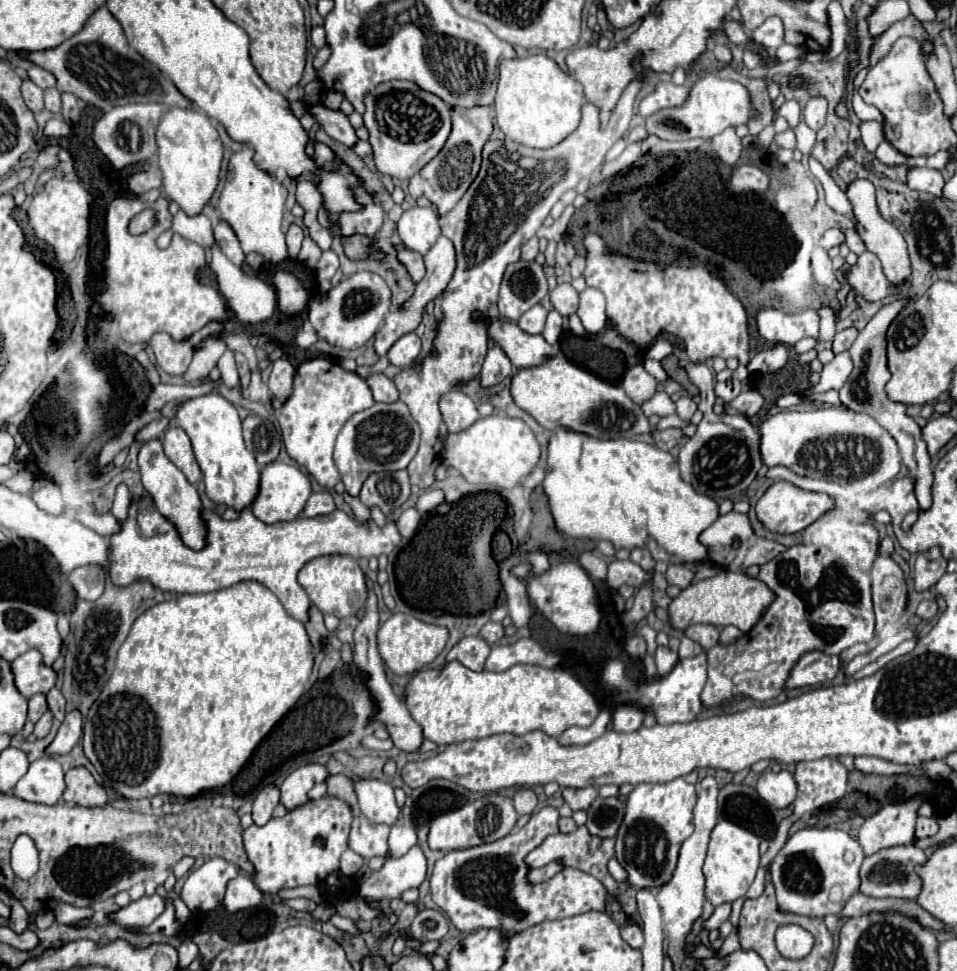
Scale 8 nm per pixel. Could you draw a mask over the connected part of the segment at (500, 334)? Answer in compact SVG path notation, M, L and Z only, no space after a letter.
M492 320L488 324L488 334L494 342L504 346L504 352L508 358L512 358L512 364L518 370L542 366L550 356L554 356L552 346L544 340L542 334L528 334L520 330L516 322Z

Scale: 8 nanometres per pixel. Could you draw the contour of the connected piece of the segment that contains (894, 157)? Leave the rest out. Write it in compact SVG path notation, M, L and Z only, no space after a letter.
M882 142L876 150L876 158L888 166L900 166L900 152L892 150L892 146L888 146L888 142Z

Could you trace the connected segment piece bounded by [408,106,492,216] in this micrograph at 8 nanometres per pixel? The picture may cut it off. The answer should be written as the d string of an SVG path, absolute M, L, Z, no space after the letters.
M474 106L468 110L452 108L452 134L444 144L444 150L440 150L440 154L432 162L428 162L424 170L420 170L420 174L410 178L408 190L412 198L426 196L436 206L440 216L448 214L476 178L480 168L480 152L484 142L490 138L490 134L492 134L490 108L486 106Z

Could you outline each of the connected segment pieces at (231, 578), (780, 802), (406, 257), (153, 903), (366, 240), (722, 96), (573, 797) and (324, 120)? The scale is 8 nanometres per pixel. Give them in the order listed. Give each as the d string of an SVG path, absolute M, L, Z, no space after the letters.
M150 498L142 500L132 500L130 502L130 514L122 522L122 530L114 536L110 536L110 550L108 550L108 574L114 586L128 586L132 582L150 582L152 586L164 590L164 592L176 592L176 594L204 594L204 592L214 592L222 590L228 586L234 586L242 580L256 580L264 584L268 590L272 590L286 612L300 620L308 622L308 610L310 610L310 598L304 592L304 588L298 584L296 574L298 570L310 562L312 558L326 556L326 554L348 554L354 558L372 558L380 554L390 554L398 542L400 542L398 528L394 526L394 520L388 520L384 528L378 528L372 520L368 524L360 524L352 520L346 512L334 510L332 514L320 516L320 518L304 518L298 516L290 522L276 522L276 524L264 524L258 520L250 508L242 510L242 516L238 520L222 520L216 512L208 510L208 542L202 550L192 550L188 548L180 534L178 528L168 522L152 504Z
M788 770L762 772L756 790L774 808L788 808L796 798L796 782Z
M398 246L398 258L400 258L400 262L406 264L406 268L412 274L414 282L420 282L420 278L424 276L424 260L422 260L422 256L416 254L414 250Z
M152 894L152 896L142 896L138 900L132 900L128 906L108 914L108 918L120 926L150 926L166 908L166 902L162 896Z
M338 234L338 238L342 242L344 254L350 260L378 260L378 262L382 262L386 258L384 252L380 252L380 250L374 248L374 238L370 238L370 236L364 236L364 234L340 236Z
M704 74L690 86L690 94L682 106L664 108L646 118L648 134L662 140L692 140L692 138L712 138L726 130L728 126L746 124L754 116L750 106L748 90L732 80L718 78L714 74Z
M594 786L588 788L564 788L562 796L566 800L566 804L576 812L576 810L588 810L592 806L592 802L598 796L598 790Z
M314 104L314 106L308 108L308 110L314 114L314 118L320 122L322 130L324 130L330 138L334 138L334 140L346 144L348 148L354 148L354 144L358 142L358 136L356 136L356 130L352 128L350 120L348 120L342 112L330 110L330 108L320 106L320 104Z

